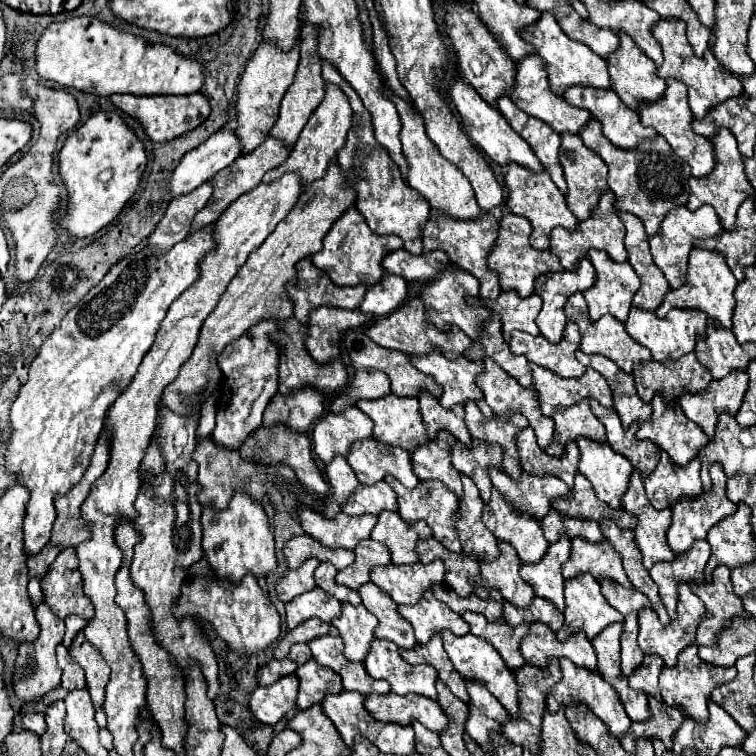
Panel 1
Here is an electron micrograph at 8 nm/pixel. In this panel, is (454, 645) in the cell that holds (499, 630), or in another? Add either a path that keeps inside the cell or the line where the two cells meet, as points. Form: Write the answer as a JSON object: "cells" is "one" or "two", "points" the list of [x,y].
{"cells":"two","points":[[470,631],[471,634],[482,636],[485,640],[488,640],[490,645],[493,645],[493,648],[503,658]]}

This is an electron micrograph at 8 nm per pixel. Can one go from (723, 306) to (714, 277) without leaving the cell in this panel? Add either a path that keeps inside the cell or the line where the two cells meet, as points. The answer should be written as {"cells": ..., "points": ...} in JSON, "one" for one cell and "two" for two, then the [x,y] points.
{"cells":"one","points":[[724,304],[719,294]]}

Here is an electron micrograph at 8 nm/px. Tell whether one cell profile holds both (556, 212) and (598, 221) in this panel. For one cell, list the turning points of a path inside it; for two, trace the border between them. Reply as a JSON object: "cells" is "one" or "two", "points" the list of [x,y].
{"cells":"two","points":[[549,249],[549,234],[555,228],[557,228],[557,226],[562,226],[567,230],[574,230],[574,227],[577,227],[578,221]]}

